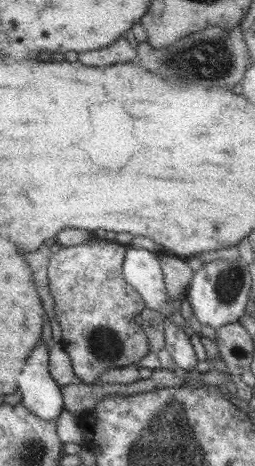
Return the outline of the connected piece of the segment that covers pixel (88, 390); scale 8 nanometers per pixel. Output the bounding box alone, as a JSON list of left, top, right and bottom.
[60,380,110,416]

